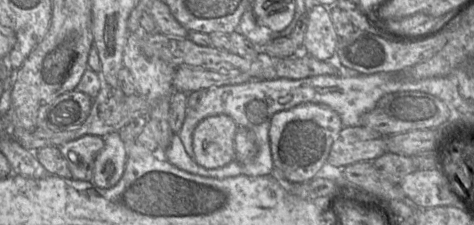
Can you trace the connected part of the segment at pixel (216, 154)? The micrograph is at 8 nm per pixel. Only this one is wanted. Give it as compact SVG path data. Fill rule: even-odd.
M228 115L203 119L193 133L195 162L206 169L221 168L235 160L234 139L238 125Z

